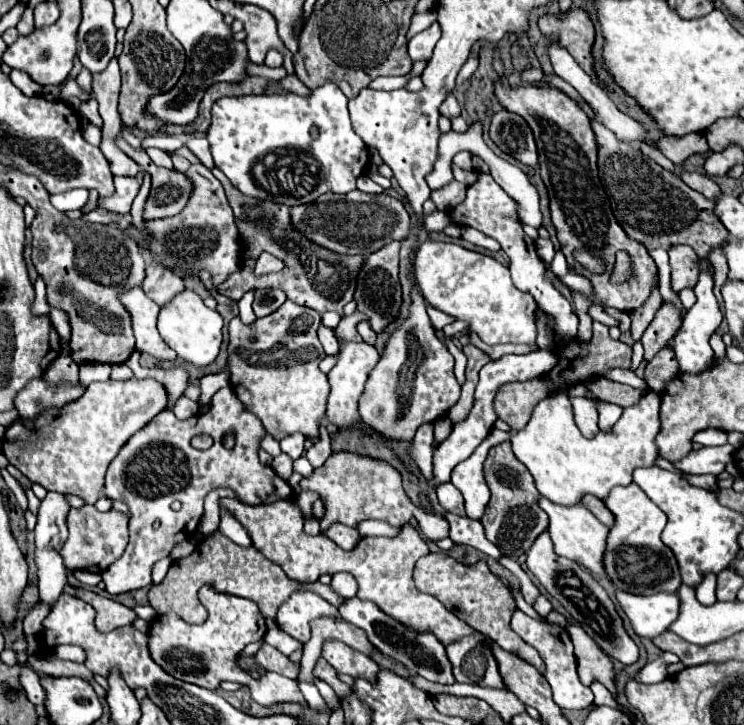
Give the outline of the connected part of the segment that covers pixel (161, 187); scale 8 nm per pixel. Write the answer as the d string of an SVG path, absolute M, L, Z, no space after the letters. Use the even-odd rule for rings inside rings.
M121 136L117 138L116 144L141 168L152 174L152 190L144 204L144 220L176 216L178 212L182 212L192 190L186 176L176 170L166 170L156 166L145 150L133 148Z

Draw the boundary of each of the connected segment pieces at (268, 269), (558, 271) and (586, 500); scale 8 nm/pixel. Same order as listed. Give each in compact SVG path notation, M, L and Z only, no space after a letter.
M262 254L260 260L256 262L256 274L272 274L272 272L280 272L284 268L284 262L270 256L270 254Z
M560 249L555 253L555 256L550 264L550 267L554 274L557 276L566 274L569 271L566 258Z
M592 494L590 496L582 496L582 502L580 502L582 506L586 506L600 522L604 522L608 528L614 524L614 518L612 518L612 514L610 514L610 510L606 510L606 506L604 506L604 502L600 500L600 498L594 498Z

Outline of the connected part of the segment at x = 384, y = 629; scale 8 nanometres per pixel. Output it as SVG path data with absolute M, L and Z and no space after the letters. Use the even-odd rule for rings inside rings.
M360 598L346 600L346 604L342 604L338 612L346 622L352 622L354 626L362 628L374 648L378 648L388 658L406 666L412 674L422 676L428 682L436 682L436 684L454 684L456 682L454 674L452 674L450 660L446 656L446 648L428 630L422 630L422 632L408 630L396 618L390 618L388 614L382 614L382 610L374 602L366 602L366 600L360 600Z

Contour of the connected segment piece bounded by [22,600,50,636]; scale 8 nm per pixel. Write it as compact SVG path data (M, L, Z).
M36 602L30 610L28 610L28 614L24 616L24 634L36 634L36 636L40 636L42 634L42 620L48 616L48 612L50 612L50 606L46 606L46 602Z

